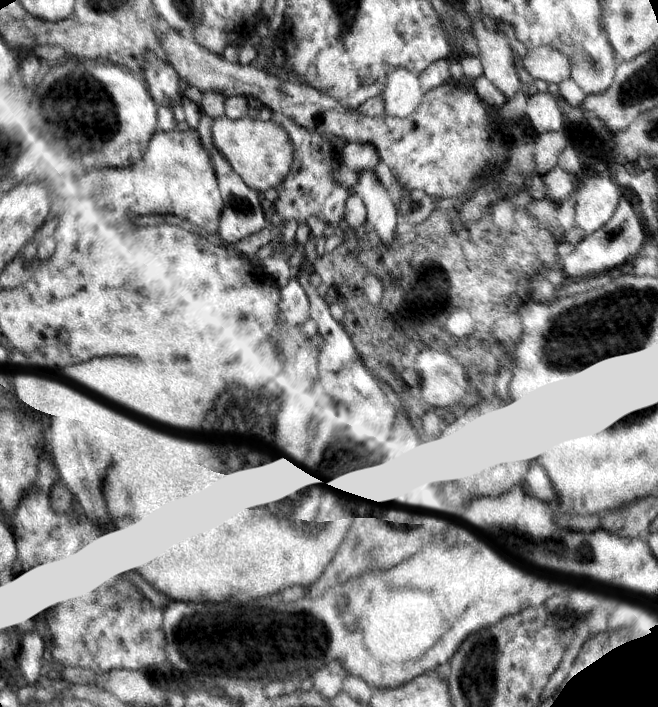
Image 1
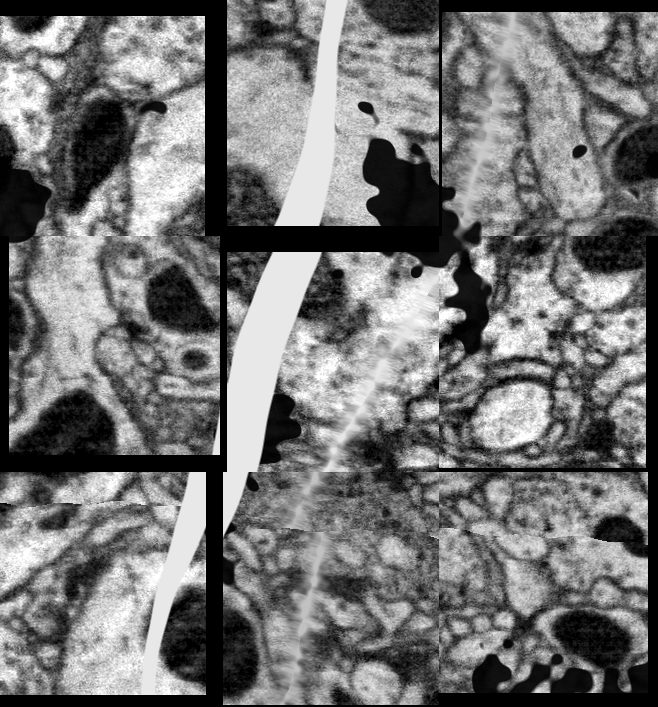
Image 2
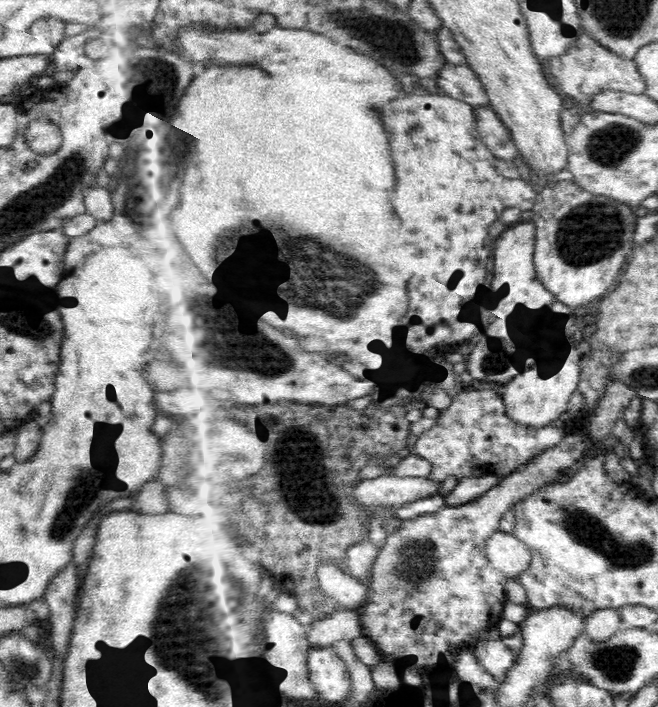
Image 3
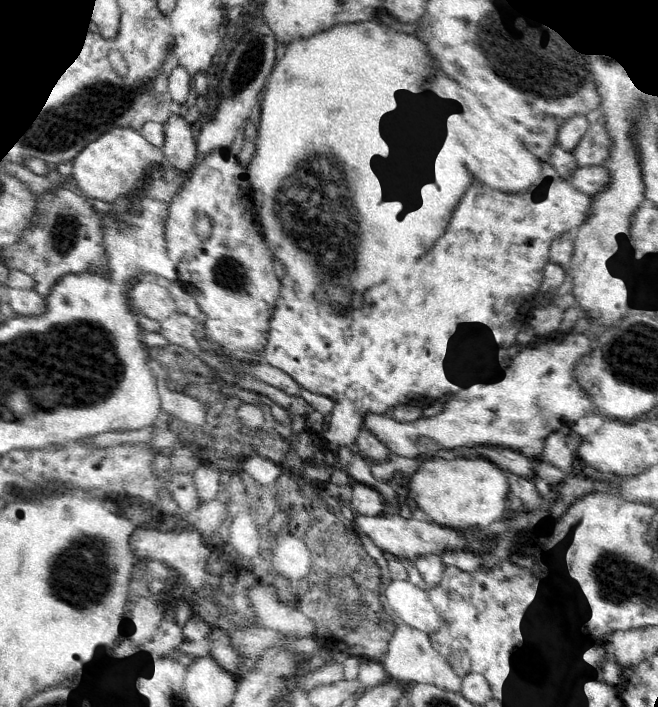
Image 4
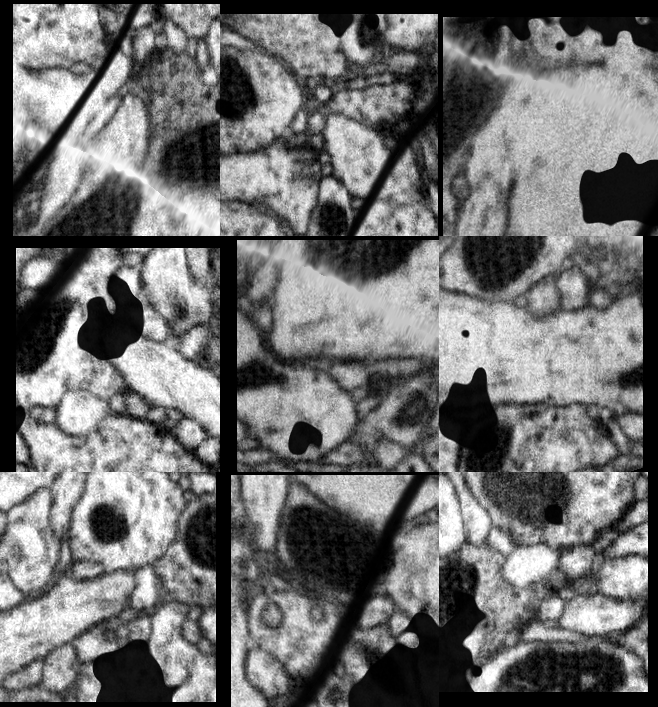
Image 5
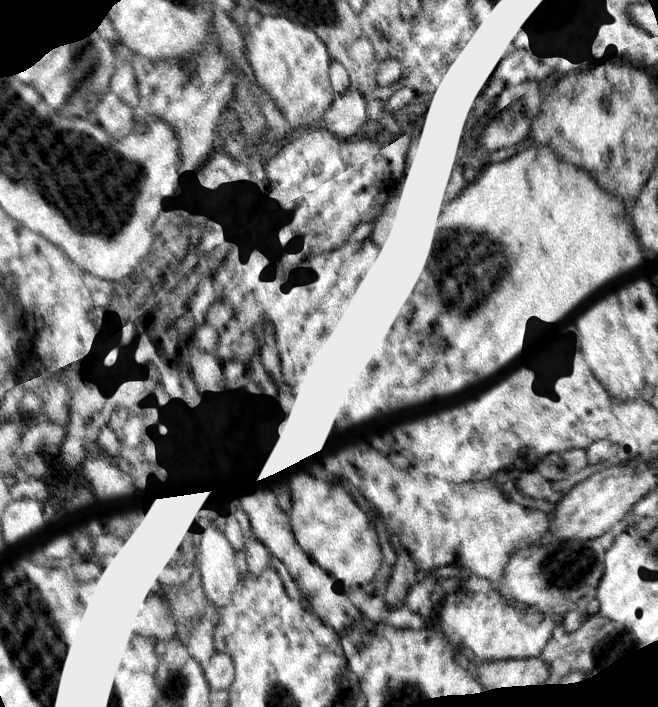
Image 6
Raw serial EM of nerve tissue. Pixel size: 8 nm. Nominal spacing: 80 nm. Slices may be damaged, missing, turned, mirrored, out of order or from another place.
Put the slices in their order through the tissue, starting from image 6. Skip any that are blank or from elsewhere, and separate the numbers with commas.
6, 4, 2, 1, 3, 5

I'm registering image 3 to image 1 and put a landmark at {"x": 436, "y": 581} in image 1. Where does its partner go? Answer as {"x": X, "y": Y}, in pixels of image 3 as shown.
{"x": 130, "y": 330}

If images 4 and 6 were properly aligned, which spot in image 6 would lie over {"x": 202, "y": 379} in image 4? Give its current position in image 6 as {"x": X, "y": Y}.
{"x": 209, "y": 269}

